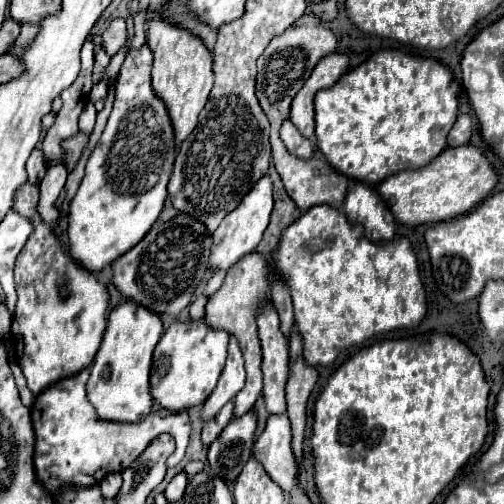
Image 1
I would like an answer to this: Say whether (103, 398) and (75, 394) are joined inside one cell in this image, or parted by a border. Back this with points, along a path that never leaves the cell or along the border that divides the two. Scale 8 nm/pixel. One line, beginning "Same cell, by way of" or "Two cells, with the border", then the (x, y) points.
Two cells, with the border (90, 367), (89, 381), (86, 385), (87, 398), (93, 405), (96, 415), (102, 421), (129, 424), (142, 422), (152, 412), (152, 409), (155, 408)

